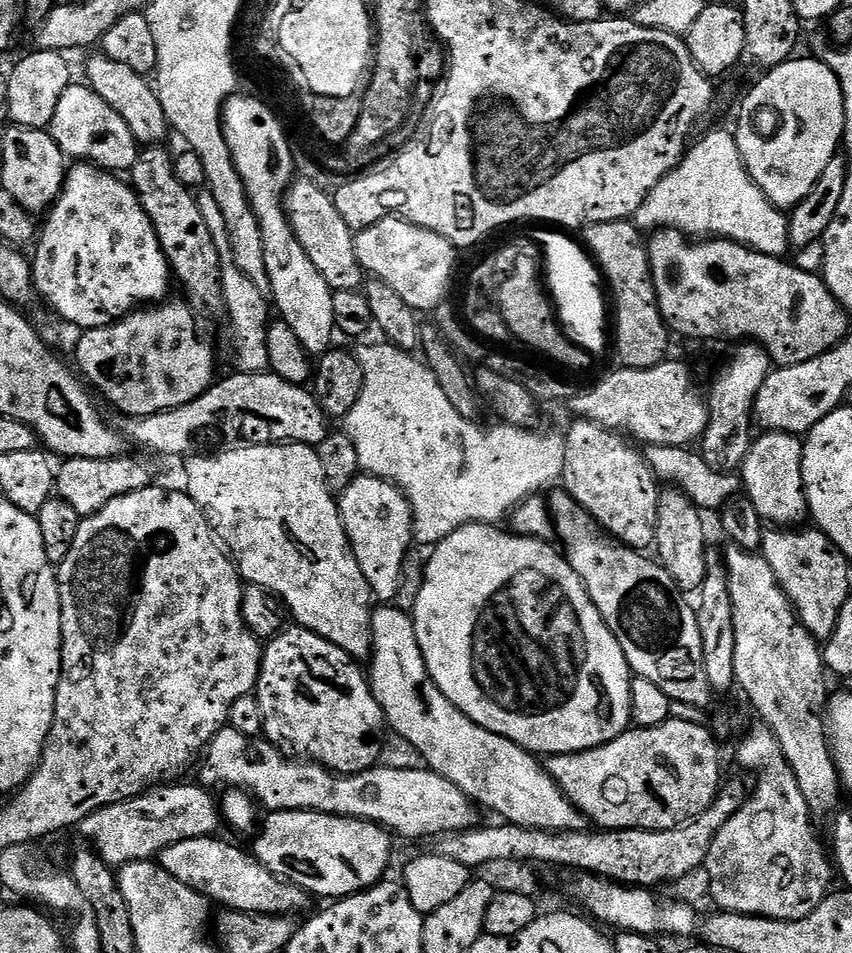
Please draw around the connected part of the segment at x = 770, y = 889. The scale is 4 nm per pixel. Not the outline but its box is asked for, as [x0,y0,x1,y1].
[706,726,833,920]

